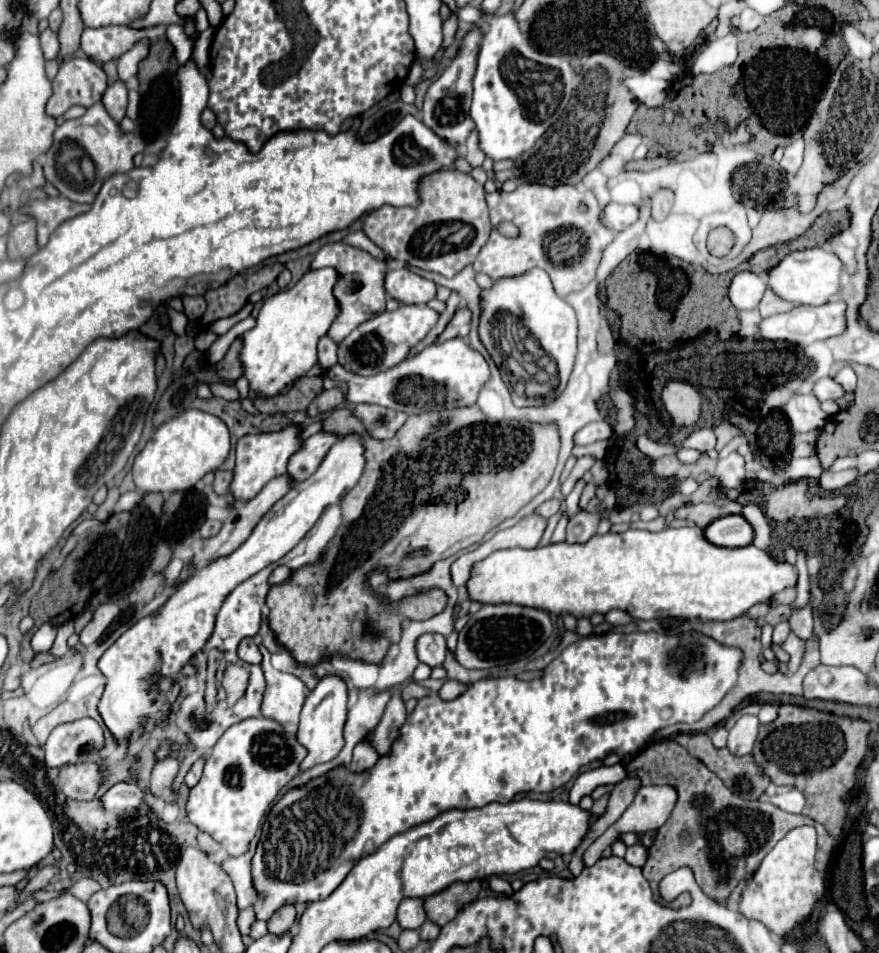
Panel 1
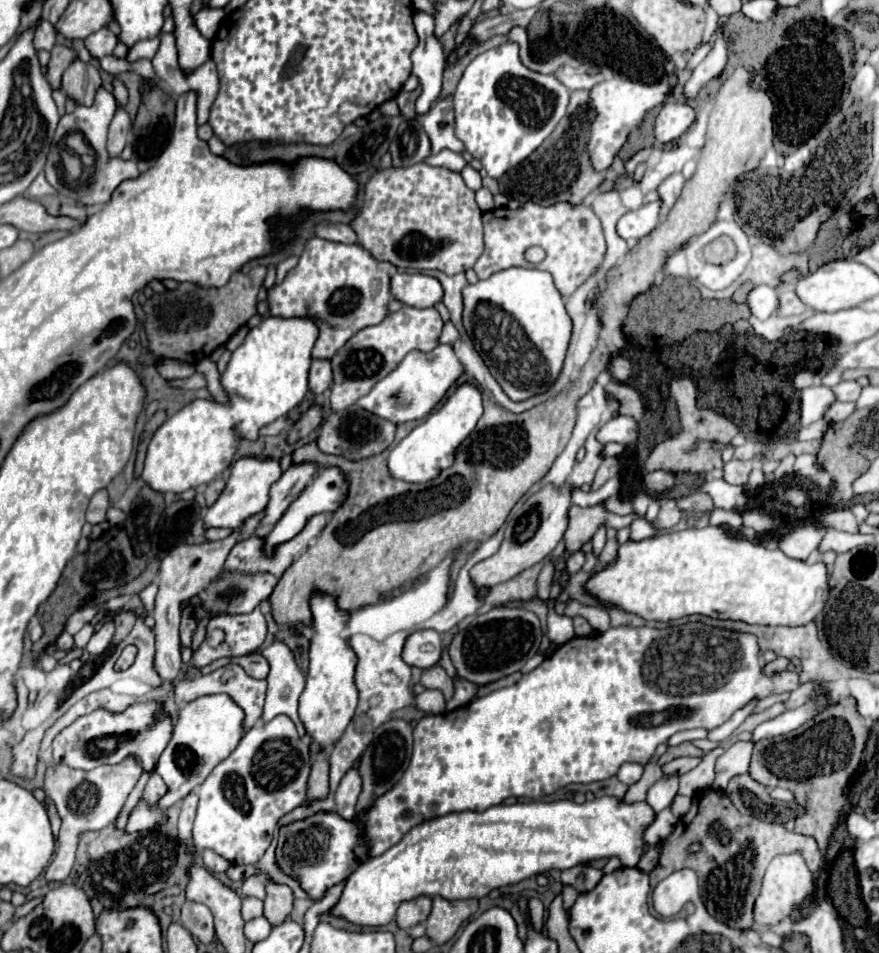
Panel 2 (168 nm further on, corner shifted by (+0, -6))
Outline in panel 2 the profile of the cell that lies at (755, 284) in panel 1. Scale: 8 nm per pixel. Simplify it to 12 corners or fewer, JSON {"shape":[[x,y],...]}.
{"shape":[[768,285],[754,287],[746,305],[758,319],[768,319],[778,307],[778,295]]}

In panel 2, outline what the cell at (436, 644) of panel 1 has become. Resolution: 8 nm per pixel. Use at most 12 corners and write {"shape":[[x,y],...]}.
{"shape":[[436,631],[406,639],[404,661],[428,669],[438,663],[442,639]]}

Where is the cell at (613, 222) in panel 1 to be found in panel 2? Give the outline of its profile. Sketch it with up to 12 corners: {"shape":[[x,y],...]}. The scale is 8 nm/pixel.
{"shape":[[660,201],[622,215],[616,225],[626,241],[638,241],[656,227]]}

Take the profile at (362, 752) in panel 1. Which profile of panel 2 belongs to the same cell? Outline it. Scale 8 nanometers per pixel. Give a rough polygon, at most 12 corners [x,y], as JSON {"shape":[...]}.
{"shape":[[350,769],[336,791],[336,811],[356,817],[362,791],[358,769]]}

